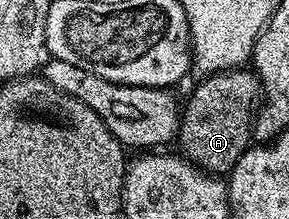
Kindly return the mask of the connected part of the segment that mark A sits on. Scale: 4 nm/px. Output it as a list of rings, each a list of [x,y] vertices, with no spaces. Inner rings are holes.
[[[250,69],[224,70],[222,74],[212,74],[204,77],[203,82],[187,98],[187,106],[182,107],[179,121],[177,143],[182,157],[192,162],[199,169],[216,176],[230,175],[231,169],[241,160],[253,142],[253,123],[257,117],[257,107],[261,102],[261,83]]]

